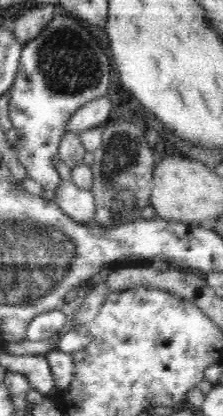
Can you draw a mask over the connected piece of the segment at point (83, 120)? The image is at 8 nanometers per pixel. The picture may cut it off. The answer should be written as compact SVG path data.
M107 93L87 102L86 105L80 106L79 110L71 115L67 124L67 132L83 134L89 128L103 127L111 116L111 108L113 108L113 102Z

